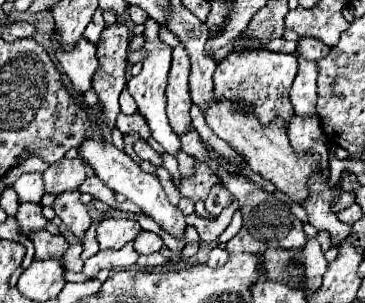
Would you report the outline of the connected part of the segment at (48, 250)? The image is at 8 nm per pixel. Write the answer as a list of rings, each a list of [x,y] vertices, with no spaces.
[[[46,229],[42,231],[32,231],[28,235],[36,247],[34,253],[34,261],[46,261],[46,259],[54,259],[58,263],[62,263],[64,267],[64,251],[70,247],[68,241],[62,235],[52,235]]]

